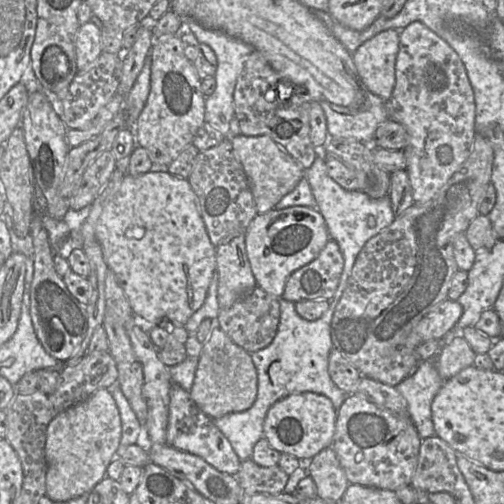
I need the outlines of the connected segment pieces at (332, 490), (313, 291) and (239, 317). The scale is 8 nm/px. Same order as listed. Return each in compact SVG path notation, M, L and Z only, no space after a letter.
M332 447L323 449L311 459L308 475L315 482L317 497L327 501L340 501L350 484Z
M329 239L314 260L288 277L281 298L293 303L330 300L338 287L343 267L344 258L339 246Z
M256 286L250 293L237 300L231 307L220 309L216 319L227 336L248 353L267 347L274 339L280 321L279 298Z

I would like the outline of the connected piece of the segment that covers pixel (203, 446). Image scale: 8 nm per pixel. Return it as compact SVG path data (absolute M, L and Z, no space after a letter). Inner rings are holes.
M173 382L170 389L166 440L168 445L200 456L221 472L237 476L240 470L242 461L233 450L230 441L215 425L214 420L197 407L190 392Z

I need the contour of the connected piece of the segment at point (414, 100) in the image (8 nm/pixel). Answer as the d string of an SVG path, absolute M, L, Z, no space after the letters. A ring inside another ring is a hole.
M414 21L399 33L399 51L395 66L396 81L388 101L388 116L406 130L407 145L403 152L412 198L414 204L424 204L438 193L471 153L476 135L474 92L464 63L457 52L425 24Z

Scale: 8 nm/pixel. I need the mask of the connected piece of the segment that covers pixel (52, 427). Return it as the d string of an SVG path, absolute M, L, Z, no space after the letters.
M100 388L83 401L57 414L47 427L45 457L47 462L46 493L53 501L61 502L89 493L106 476L110 462L116 457L122 433L119 409L108 388Z

